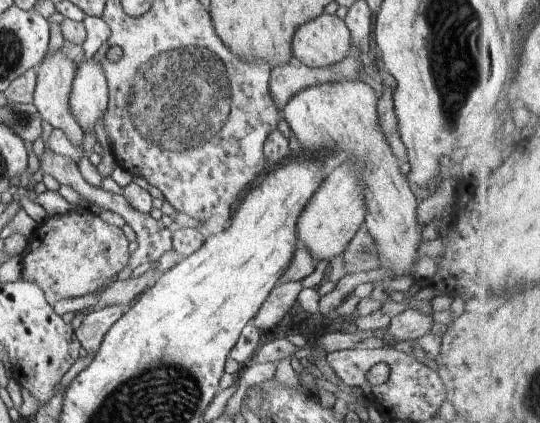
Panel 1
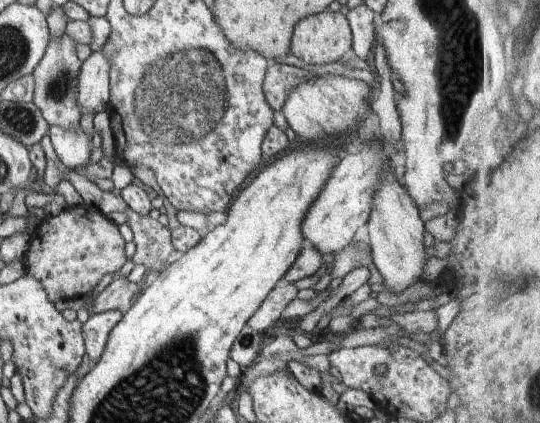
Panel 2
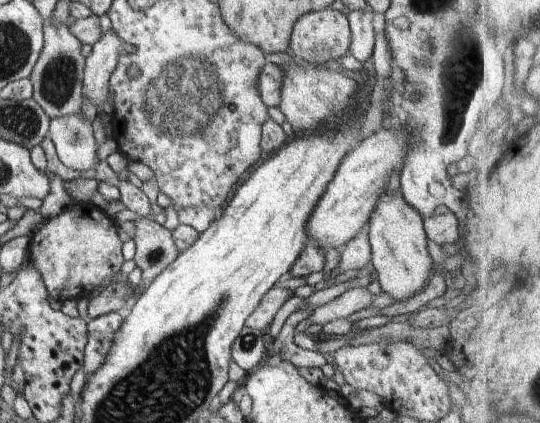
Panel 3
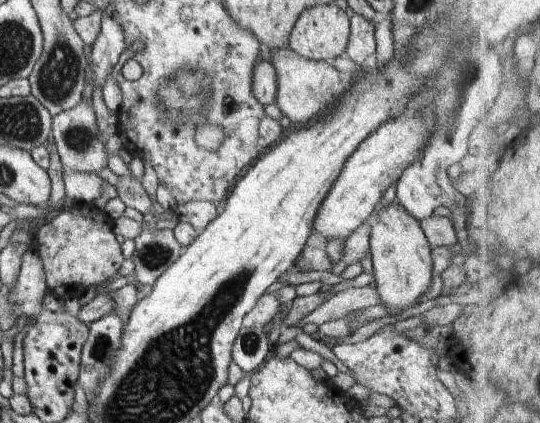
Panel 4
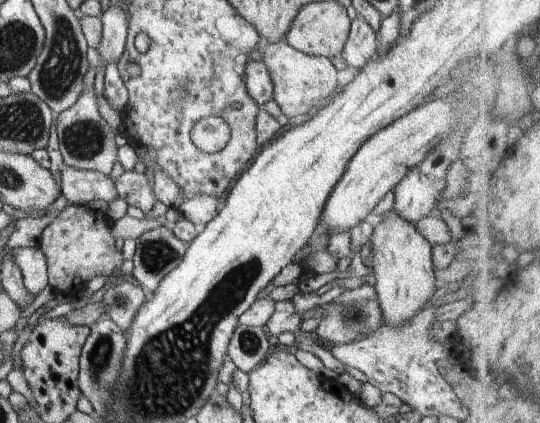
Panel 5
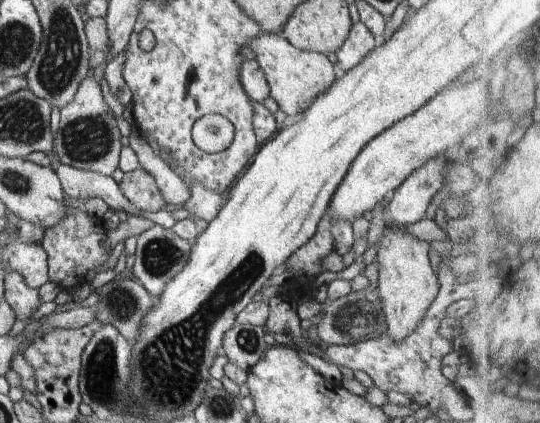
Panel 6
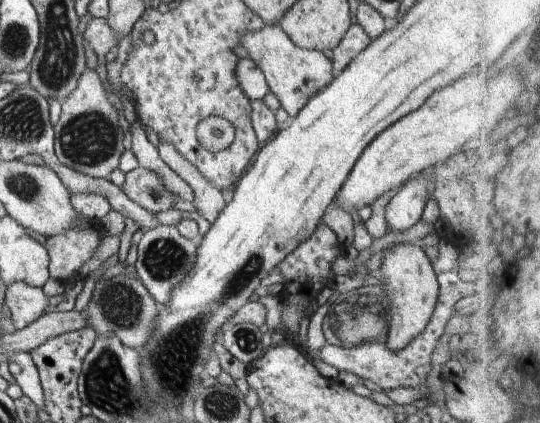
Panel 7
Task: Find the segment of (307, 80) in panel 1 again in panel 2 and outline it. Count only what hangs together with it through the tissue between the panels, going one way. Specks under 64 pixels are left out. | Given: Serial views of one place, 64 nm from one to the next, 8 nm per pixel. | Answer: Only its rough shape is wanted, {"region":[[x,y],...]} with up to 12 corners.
{"region":[[270,62],[264,98],[281,111],[296,84],[314,75],[296,66]]}

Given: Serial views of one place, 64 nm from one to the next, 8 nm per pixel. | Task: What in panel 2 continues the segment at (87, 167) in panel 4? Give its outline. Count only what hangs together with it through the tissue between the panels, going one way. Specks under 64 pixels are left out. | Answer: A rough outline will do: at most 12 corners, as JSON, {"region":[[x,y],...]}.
{"region":[[50,125],[48,134],[68,169],[90,165],[92,137]]}

